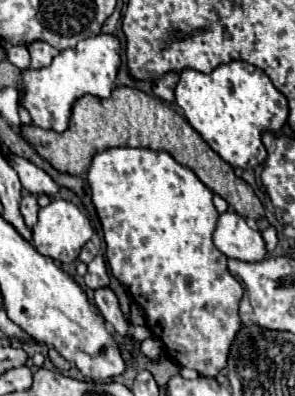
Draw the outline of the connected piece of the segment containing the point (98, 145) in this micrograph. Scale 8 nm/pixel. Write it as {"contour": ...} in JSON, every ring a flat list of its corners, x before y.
{"contour":[[115,87,109,99,99,99,93,95,79,97,73,103,69,127,63,133,45,131,35,125,21,125,21,135,57,171,69,175,87,173,93,153,101,153,109,147,147,147,167,151,177,163,189,167,213,193,221,195,235,213,251,219,263,217,263,205,259,197,243,179,233,173,233,167,225,163,173,107,135,87]]}

